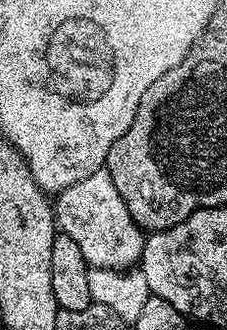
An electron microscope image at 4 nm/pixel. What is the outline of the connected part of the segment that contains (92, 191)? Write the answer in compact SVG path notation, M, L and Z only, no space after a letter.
M104 168L72 184L72 188L64 188L53 199L52 205L57 229L76 240L80 252L84 252L87 266L96 270L129 270L141 263L147 235L142 227L131 222L114 190L110 173Z

